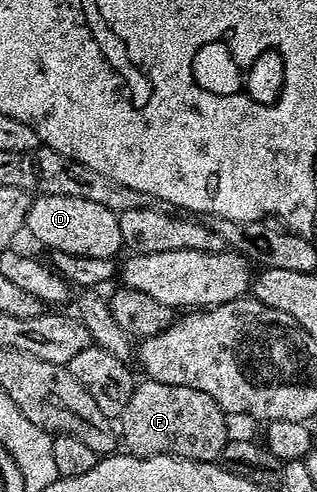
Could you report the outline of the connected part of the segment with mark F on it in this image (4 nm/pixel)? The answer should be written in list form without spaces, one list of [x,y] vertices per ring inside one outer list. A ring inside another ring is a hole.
[[[153,381],[139,382],[135,386],[132,397],[128,397],[128,405],[120,416],[120,439],[131,455],[174,455],[178,459],[194,459],[198,463],[212,463],[221,460],[222,450],[228,441],[226,438],[227,414],[208,393],[200,393],[200,389],[188,389],[184,385],[168,385]]]

